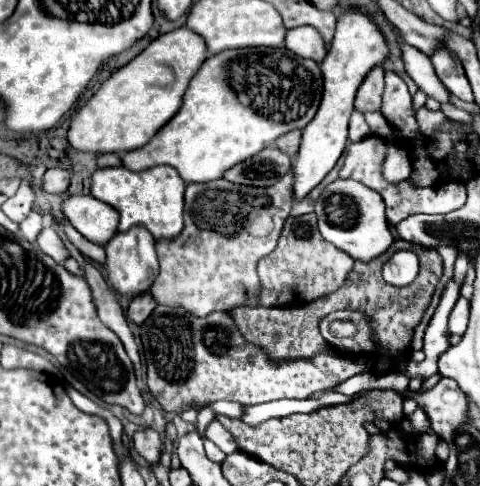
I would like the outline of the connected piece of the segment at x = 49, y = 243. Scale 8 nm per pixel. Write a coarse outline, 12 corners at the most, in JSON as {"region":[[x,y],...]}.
{"region":[[43,228],[37,246],[63,264],[69,250],[51,228]]}

